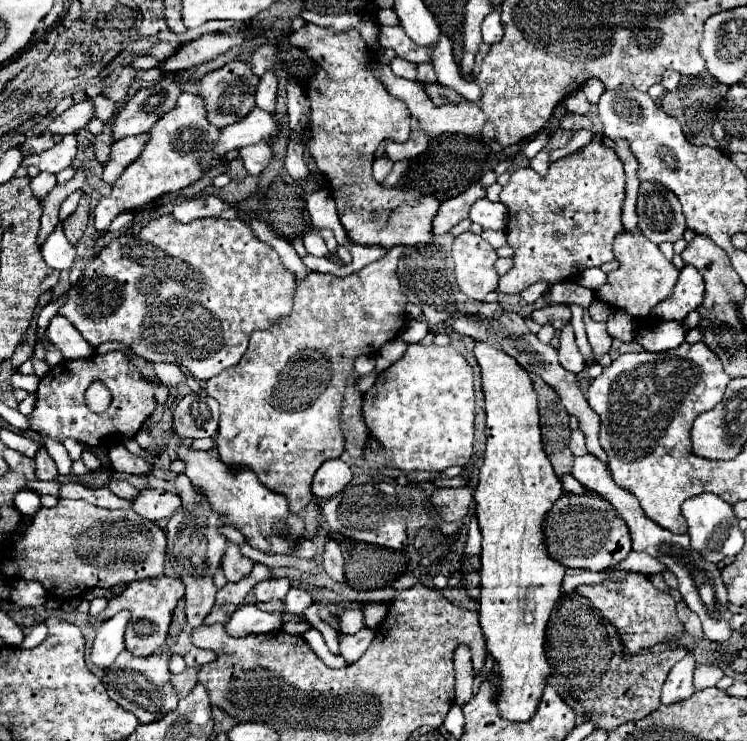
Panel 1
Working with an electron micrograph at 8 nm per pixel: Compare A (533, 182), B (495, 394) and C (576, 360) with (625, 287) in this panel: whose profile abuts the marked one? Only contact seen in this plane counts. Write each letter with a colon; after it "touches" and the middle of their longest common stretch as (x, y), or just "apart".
A: touches (614, 242)
B: apart
C: apart

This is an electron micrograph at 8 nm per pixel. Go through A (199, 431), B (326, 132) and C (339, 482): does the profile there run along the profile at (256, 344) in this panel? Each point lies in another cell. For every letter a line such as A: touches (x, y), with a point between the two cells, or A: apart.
A: touches (219, 410)
B: touches (397, 245)
C: touches (316, 471)

